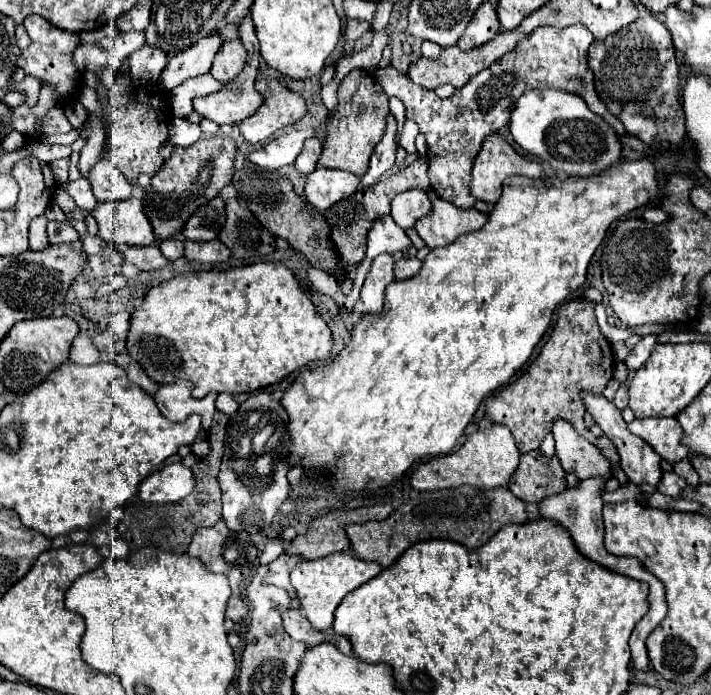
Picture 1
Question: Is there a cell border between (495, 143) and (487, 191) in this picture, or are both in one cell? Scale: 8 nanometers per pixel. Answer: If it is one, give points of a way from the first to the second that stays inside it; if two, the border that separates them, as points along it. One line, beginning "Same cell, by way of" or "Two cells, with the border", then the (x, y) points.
Same cell, by way of (491, 167)

